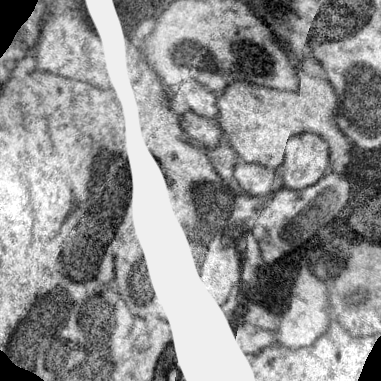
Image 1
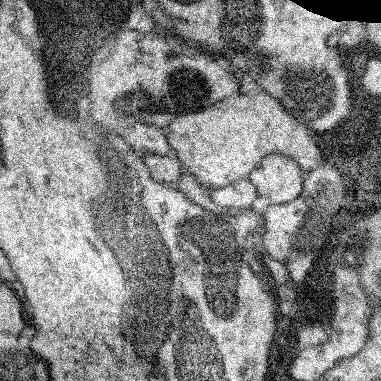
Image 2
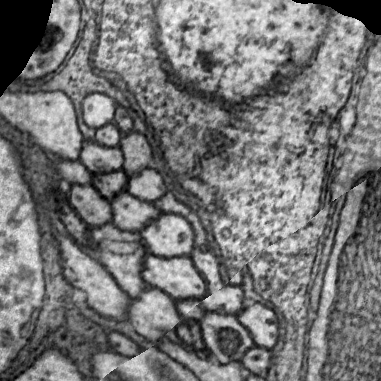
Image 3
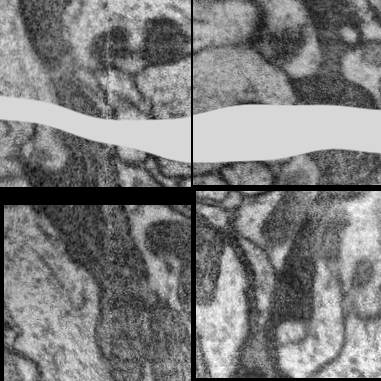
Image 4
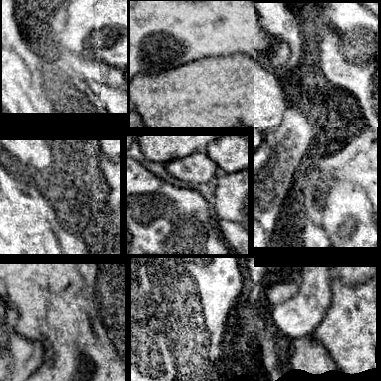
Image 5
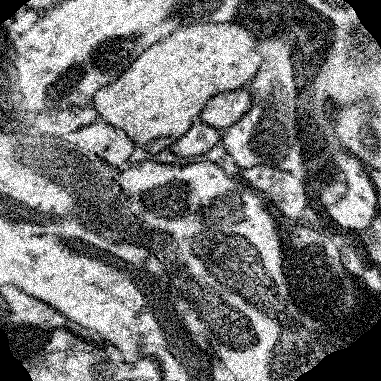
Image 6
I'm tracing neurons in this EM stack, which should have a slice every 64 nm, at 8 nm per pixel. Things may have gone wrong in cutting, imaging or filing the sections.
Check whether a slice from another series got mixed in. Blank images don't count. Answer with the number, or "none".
3

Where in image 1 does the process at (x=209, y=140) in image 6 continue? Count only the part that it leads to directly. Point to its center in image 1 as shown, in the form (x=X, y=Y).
(x=255, y=180)

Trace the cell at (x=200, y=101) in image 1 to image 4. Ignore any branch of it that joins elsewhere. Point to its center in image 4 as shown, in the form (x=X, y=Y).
(x=115, y=83)

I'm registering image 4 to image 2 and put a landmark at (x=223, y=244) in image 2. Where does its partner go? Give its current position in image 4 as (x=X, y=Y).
(x=202, y=227)

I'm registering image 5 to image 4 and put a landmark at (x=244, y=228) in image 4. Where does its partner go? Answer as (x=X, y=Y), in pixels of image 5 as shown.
(x=230, y=209)

